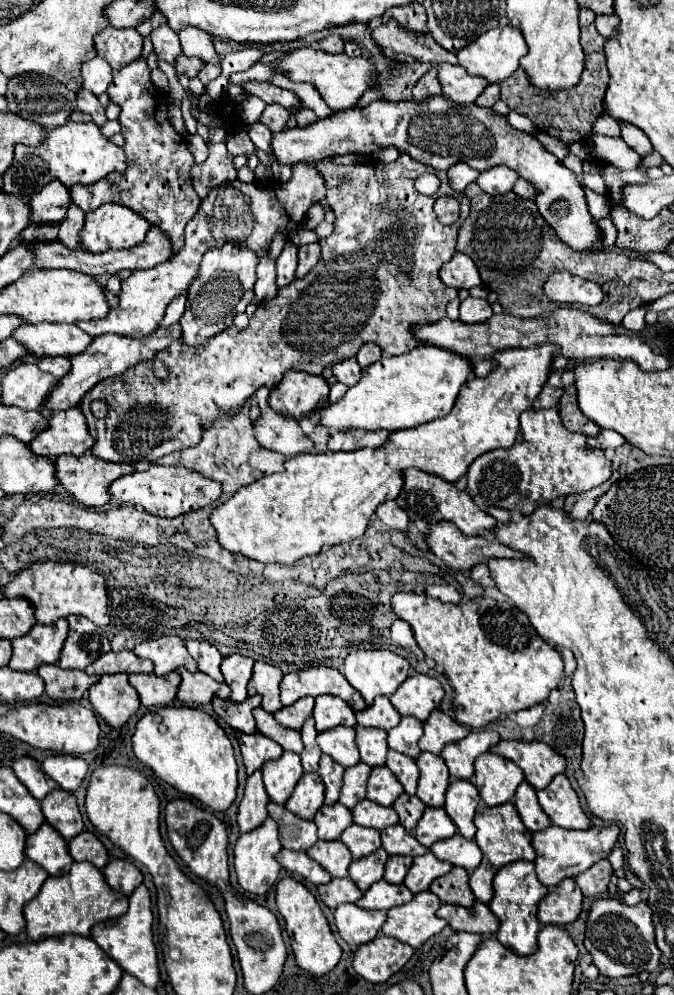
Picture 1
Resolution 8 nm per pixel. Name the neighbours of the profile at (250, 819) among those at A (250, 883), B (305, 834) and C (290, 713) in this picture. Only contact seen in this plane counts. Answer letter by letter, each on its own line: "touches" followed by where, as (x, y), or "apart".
A: touches (255, 827)
B: touches (266, 809)
C: apart

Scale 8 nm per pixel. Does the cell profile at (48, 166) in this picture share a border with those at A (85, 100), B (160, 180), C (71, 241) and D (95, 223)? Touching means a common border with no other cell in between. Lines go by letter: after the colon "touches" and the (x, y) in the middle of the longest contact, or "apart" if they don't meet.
A: touches (94, 122)
B: touches (106, 175)
C: apart
D: apart

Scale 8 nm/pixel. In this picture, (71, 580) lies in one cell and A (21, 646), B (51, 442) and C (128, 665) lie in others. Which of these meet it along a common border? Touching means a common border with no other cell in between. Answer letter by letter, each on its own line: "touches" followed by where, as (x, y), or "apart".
A: touches (51, 623)
B: apart
C: apart

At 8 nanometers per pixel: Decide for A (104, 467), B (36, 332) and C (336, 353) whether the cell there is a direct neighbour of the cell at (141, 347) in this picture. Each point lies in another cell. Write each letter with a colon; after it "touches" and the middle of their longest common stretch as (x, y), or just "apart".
A: apart
B: touches (84, 350)
C: touches (114, 375)

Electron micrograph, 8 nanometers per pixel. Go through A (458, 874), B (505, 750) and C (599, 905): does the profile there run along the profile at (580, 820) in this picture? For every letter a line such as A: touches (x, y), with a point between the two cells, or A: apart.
A: apart
B: touches (551, 781)
C: apart

